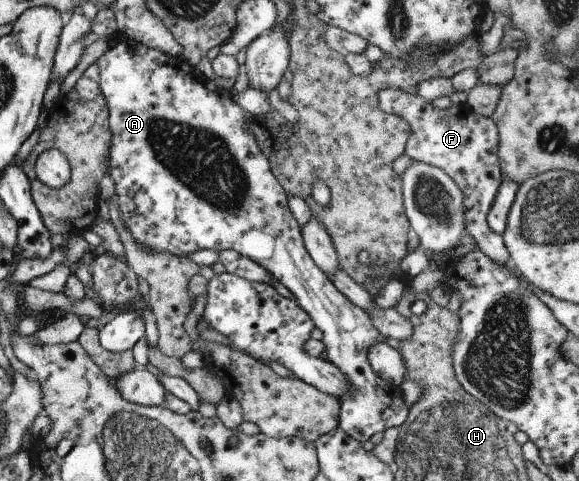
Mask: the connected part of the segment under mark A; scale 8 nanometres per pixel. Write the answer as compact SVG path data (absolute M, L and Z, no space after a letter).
M117 34L113 39L113 45L101 55L96 61L98 65L98 88L104 97L108 109L108 128L110 131L110 146L108 149L109 175L115 186L114 193L118 201L118 210L122 226L130 233L133 241L141 246L143 250L153 250L158 254L171 254L172 256L183 257L199 250L233 250L239 255L252 259L261 267L264 267L272 277L286 287L295 297L297 305L307 313L317 329L321 330L322 342L327 359L336 365L349 378L352 389L347 396L337 398L340 405L338 413L338 427L350 438L356 439L359 443L365 443L377 431L385 431L387 428L397 426L403 427L408 414L407 406L403 401L399 390L392 384L383 381L369 365L367 354L368 349L375 344L385 341L385 338L373 327L368 313L360 307L353 305L342 293L339 293L330 279L313 263L302 242L300 225L291 215L287 202L286 191L282 185L273 177L268 159L263 155L258 146L255 135L247 129L249 113L231 99L231 93L219 86L211 85L199 70L195 67L185 65L178 56L170 56L160 51L145 47L142 43L133 41L125 35Z

